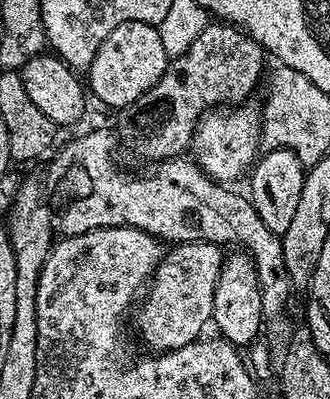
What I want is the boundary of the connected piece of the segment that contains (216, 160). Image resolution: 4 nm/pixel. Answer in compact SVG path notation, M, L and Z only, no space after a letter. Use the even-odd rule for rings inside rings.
M245 102L235 106L217 106L201 116L196 123L196 133L192 135L191 147L196 148L194 160L199 165L201 171L205 172L212 180L221 182L232 182L228 180L236 180L240 175L249 169L253 160L257 157L260 141L261 130L261 109L252 105L252 102Z

